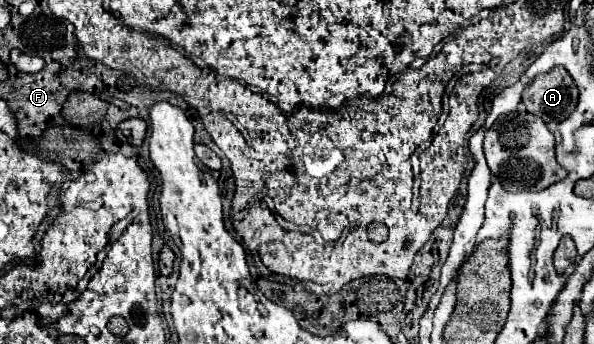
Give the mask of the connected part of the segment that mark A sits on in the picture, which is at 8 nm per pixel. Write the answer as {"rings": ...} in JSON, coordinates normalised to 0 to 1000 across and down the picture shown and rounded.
{"rings":[[[948,195],[904,218],[880,265],[880,305],[918,358],[944,358],[971,311],[971,253]]]}

